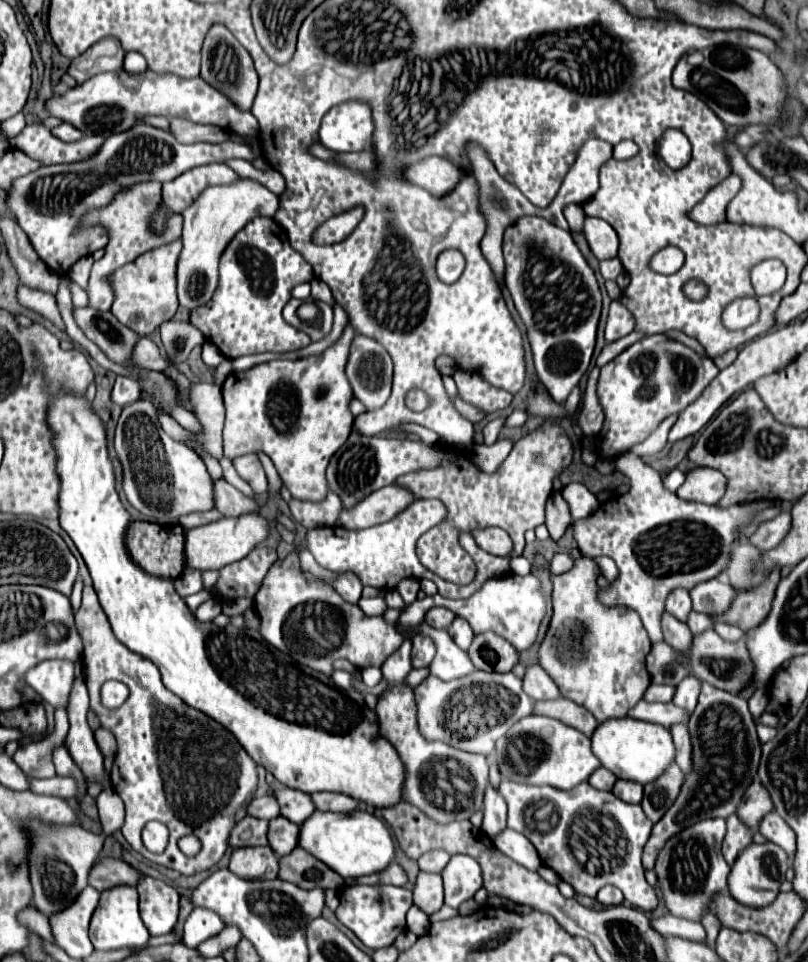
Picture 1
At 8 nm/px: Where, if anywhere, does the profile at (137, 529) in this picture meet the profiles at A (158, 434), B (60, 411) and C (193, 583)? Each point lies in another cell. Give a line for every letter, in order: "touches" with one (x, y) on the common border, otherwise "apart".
A: touches (159, 523)
B: touches (136, 563)
C: touches (180, 575)

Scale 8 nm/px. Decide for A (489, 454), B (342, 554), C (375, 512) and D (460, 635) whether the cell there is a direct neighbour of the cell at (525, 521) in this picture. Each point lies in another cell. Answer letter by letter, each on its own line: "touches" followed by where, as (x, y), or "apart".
A: touches (486, 470)
B: touches (461, 543)
C: touches (407, 490)
D: apart

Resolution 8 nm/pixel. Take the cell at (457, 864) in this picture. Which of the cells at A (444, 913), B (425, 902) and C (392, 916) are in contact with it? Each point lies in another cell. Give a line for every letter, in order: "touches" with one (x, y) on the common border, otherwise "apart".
A: touches (450, 906)
B: touches (443, 887)
C: apart

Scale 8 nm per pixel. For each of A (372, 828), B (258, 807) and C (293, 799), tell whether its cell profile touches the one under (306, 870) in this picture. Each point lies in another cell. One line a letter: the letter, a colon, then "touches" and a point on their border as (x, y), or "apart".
A: touches (321, 861)
B: apart
C: apart

